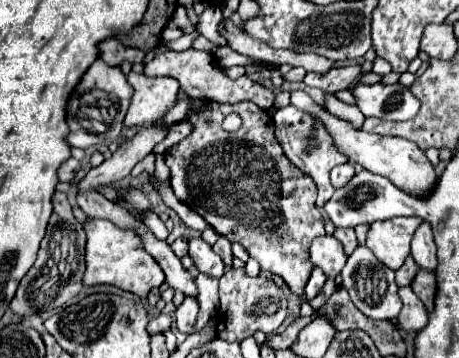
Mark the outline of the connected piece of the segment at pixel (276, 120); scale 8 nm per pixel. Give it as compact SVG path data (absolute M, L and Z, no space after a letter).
M287 105L283 109L275 109L271 113L273 117L273 125L275 125L275 139L279 141L279 145L283 147L283 153L287 155L287 159L299 167L301 171L305 171L317 185L319 189L319 197L317 197L317 207L323 207L331 195L333 195L333 185L329 181L329 171L339 165L339 163L345 163L347 157L341 155L339 151L335 151L333 143L331 143L331 137L327 135L325 127L317 121L317 119L311 119L311 115L303 115L303 111Z

